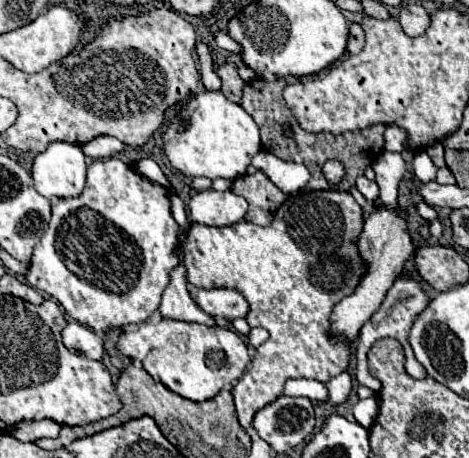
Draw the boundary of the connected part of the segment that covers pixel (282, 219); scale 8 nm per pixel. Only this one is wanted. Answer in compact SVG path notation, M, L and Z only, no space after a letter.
M301 191L291 195L275 213L275 219L267 227L255 223L239 221L227 227L209 227L193 223L185 237L183 259L187 269L187 281L199 289L227 287L237 289L249 303L251 315L247 323L253 327L263 327L271 337L255 349L251 367L233 387L237 417L243 429L253 427L253 417L259 409L273 403L289 377L305 377L327 383L331 377L347 369L349 355L343 353L345 347L337 339L329 339L329 315L347 293L359 283L365 265L357 251L357 239L363 229L363 209L347 191Z

